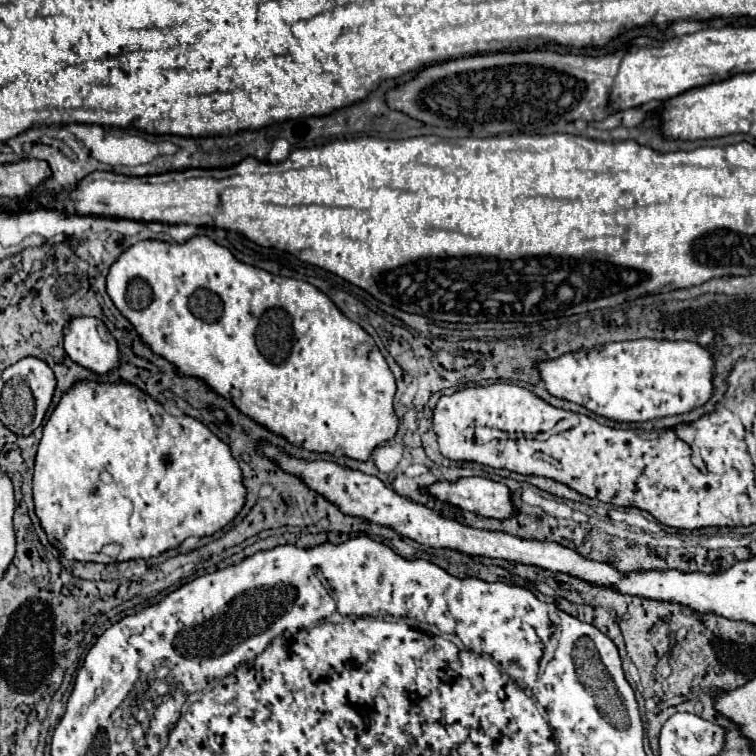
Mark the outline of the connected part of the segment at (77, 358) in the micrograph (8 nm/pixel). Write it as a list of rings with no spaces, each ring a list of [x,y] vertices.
[[[74,318],[66,328],[64,348],[76,364],[98,376],[120,368],[118,344],[98,318]]]

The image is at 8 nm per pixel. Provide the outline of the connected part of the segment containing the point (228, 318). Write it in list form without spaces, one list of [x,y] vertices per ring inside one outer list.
[[[194,236],[184,244],[168,244],[168,242],[156,242],[156,240],[142,240],[130,246],[110,268],[106,278],[106,290],[112,298],[114,306],[134,324],[134,330],[138,332],[140,340],[150,346],[150,350],[162,358],[166,358],[180,376],[196,376],[208,384],[208,388],[224,398],[228,398],[244,416],[252,418],[260,426],[268,428],[270,432],[284,436],[292,446],[300,446],[308,452],[316,454],[334,454],[340,452],[354,460],[368,460],[372,450],[388,440],[392,440],[398,432],[398,416],[394,412],[394,394],[396,394],[396,382],[394,374],[388,368],[384,356],[380,354],[376,342],[370,334],[366,334],[356,322],[348,320],[334,304],[332,300],[322,294],[318,288],[314,288],[308,282],[274,276],[266,270],[248,266],[244,262],[238,262],[232,252],[224,246],[218,246],[208,236]]]

